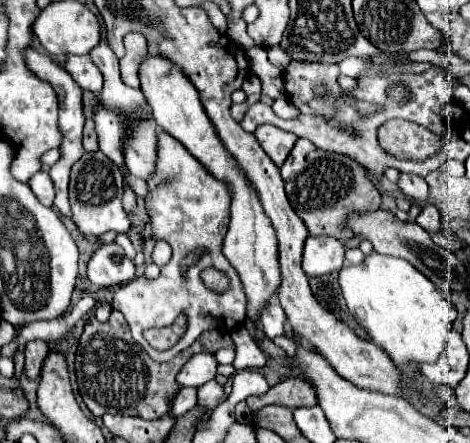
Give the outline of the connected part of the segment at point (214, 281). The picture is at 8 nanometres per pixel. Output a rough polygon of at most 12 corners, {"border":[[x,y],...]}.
{"border":[[206,269],[202,273],[210,289],[222,291],[228,287],[228,277],[222,271]]}

